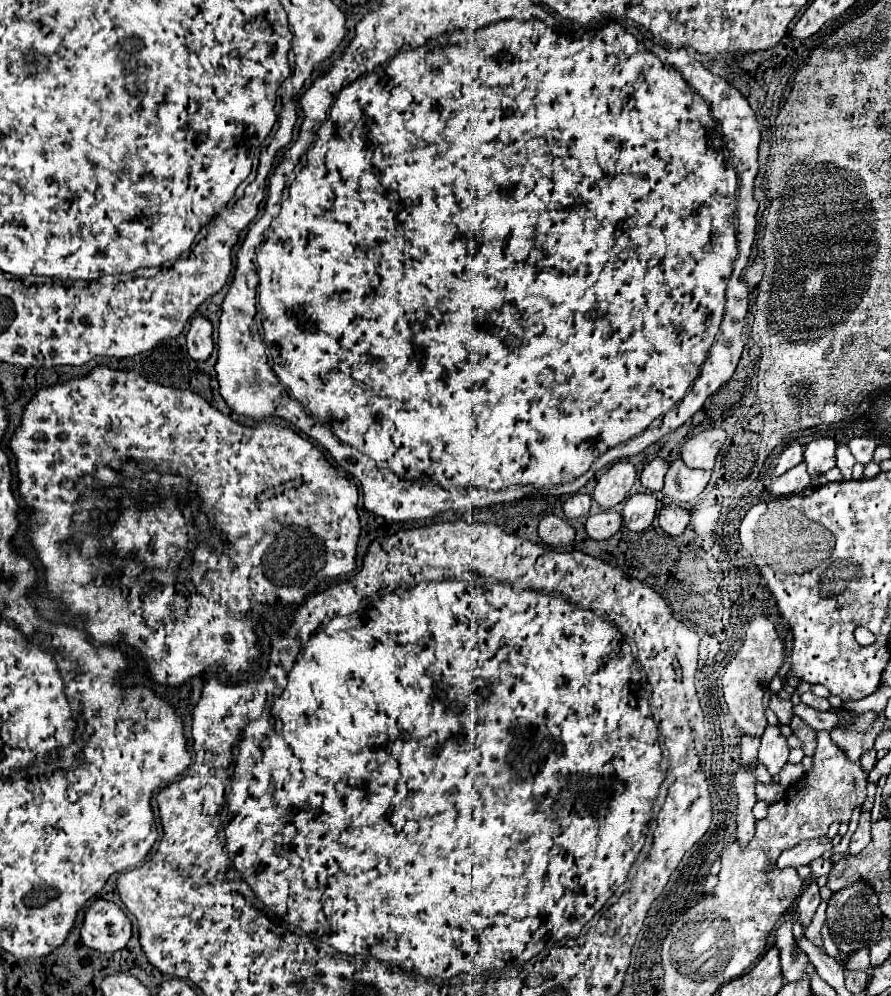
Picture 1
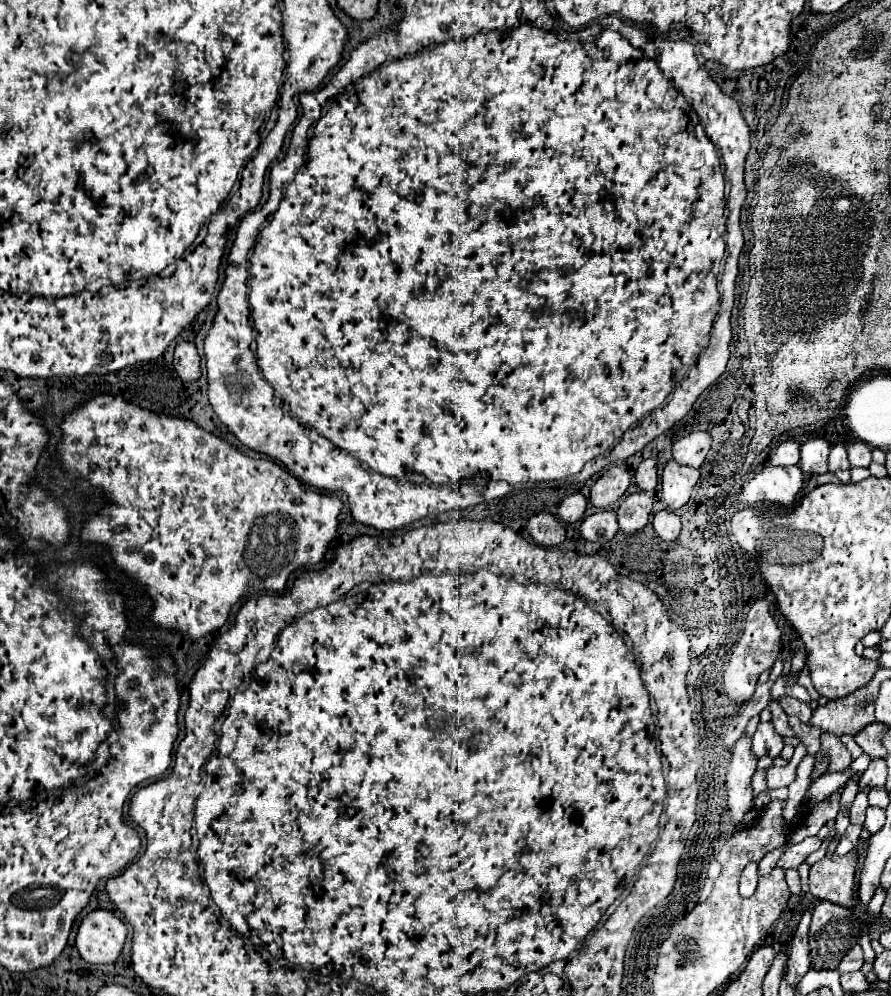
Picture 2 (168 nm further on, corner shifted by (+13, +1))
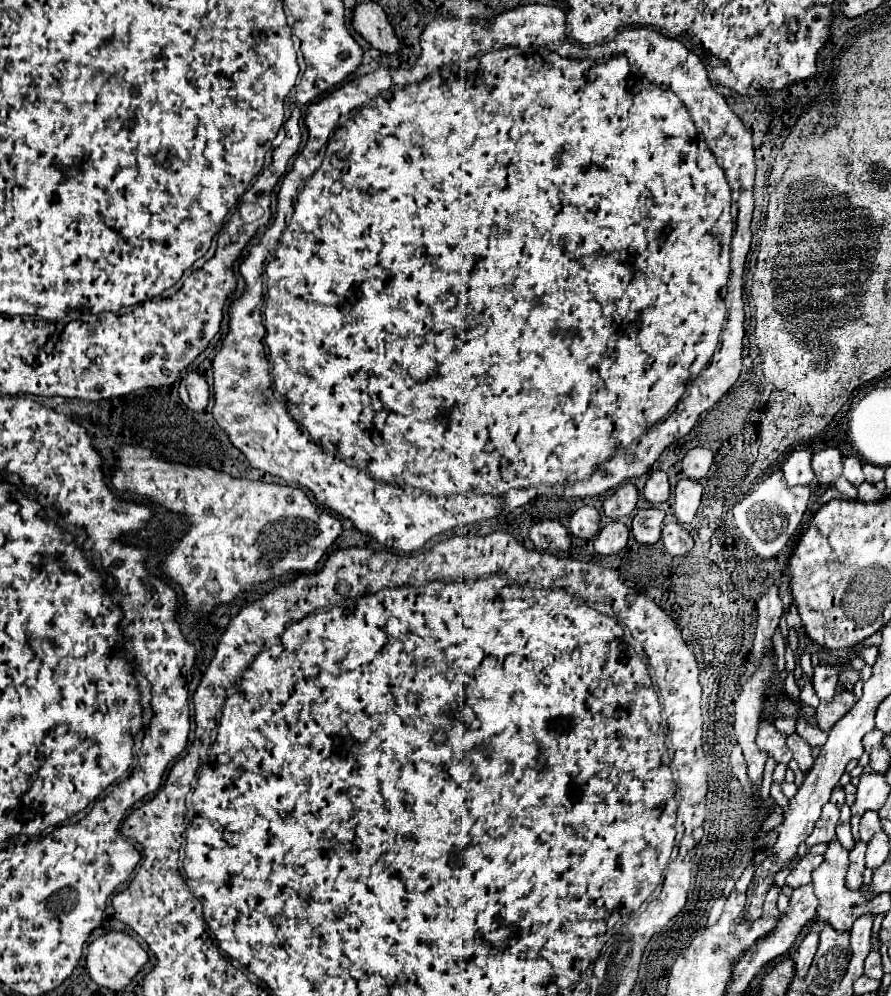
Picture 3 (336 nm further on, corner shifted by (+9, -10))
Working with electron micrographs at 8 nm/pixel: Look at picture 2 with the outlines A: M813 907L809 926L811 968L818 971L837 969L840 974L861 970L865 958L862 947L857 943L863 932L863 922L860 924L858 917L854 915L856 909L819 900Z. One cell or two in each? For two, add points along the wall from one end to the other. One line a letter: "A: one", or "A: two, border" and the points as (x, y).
A: two, border (856, 944), (841, 958), (837, 968)

